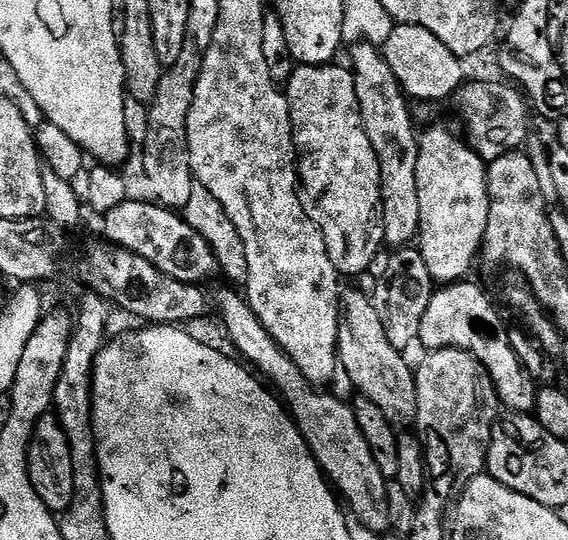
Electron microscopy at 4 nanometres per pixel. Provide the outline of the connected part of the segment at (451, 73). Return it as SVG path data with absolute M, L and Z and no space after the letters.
M406 23L396 24L389 35L386 45L382 46L383 55L389 67L393 67L393 75L397 75L399 86L408 98L419 101L443 101L446 97L454 98L464 84L464 62L433 31L425 31L425 27L417 27Z

